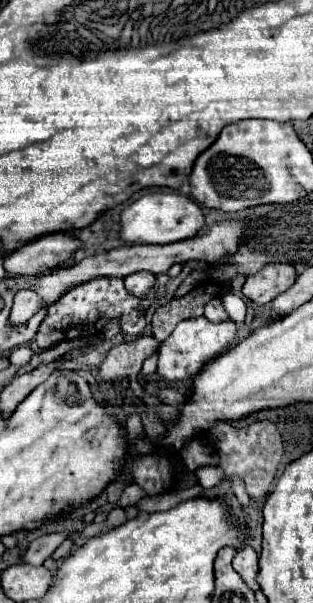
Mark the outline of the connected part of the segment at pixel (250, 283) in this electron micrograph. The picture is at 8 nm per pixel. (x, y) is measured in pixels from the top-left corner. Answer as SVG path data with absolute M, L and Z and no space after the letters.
M270 263L264 269L260 269L254 275L246 277L246 283L242 287L242 293L258 303L270 303L276 295L284 293L296 279L296 271L290 263Z

